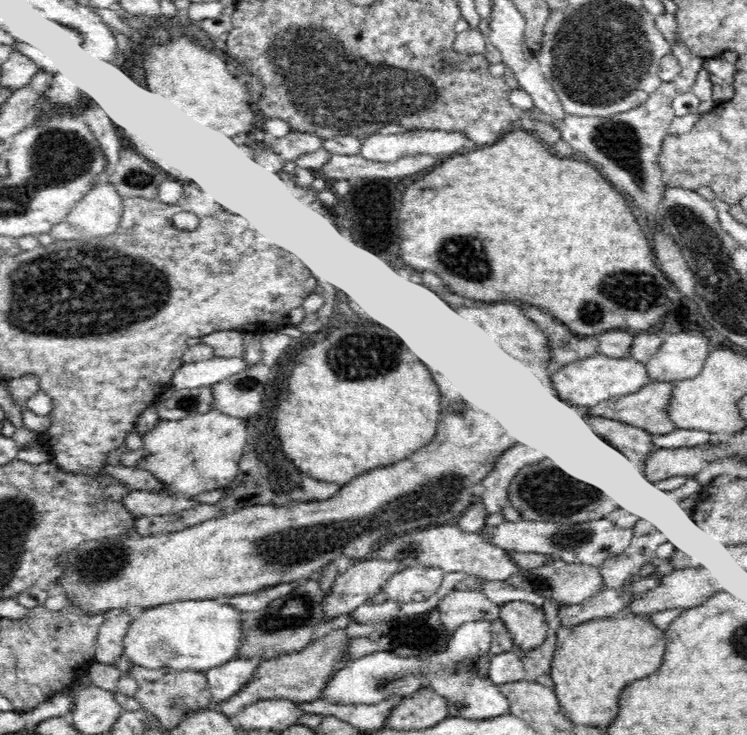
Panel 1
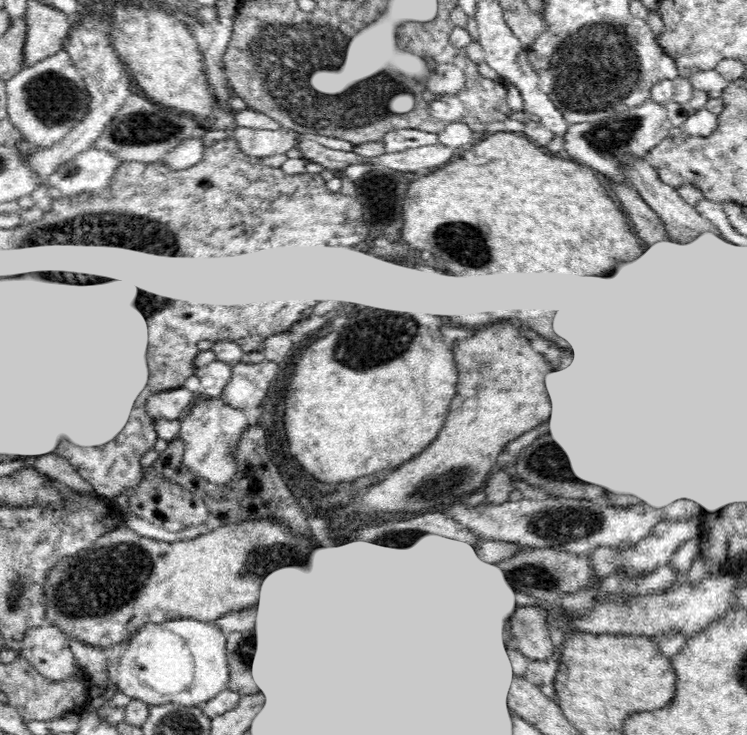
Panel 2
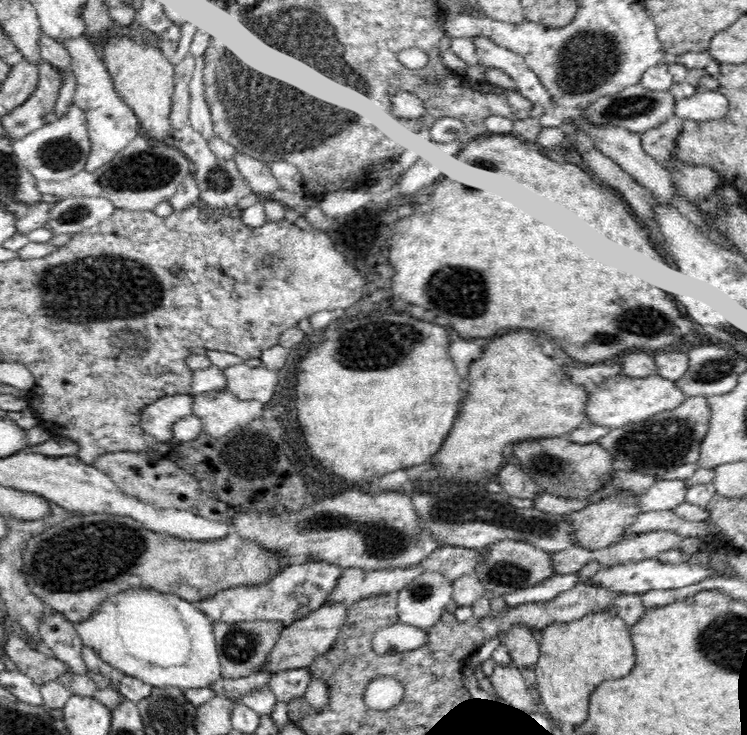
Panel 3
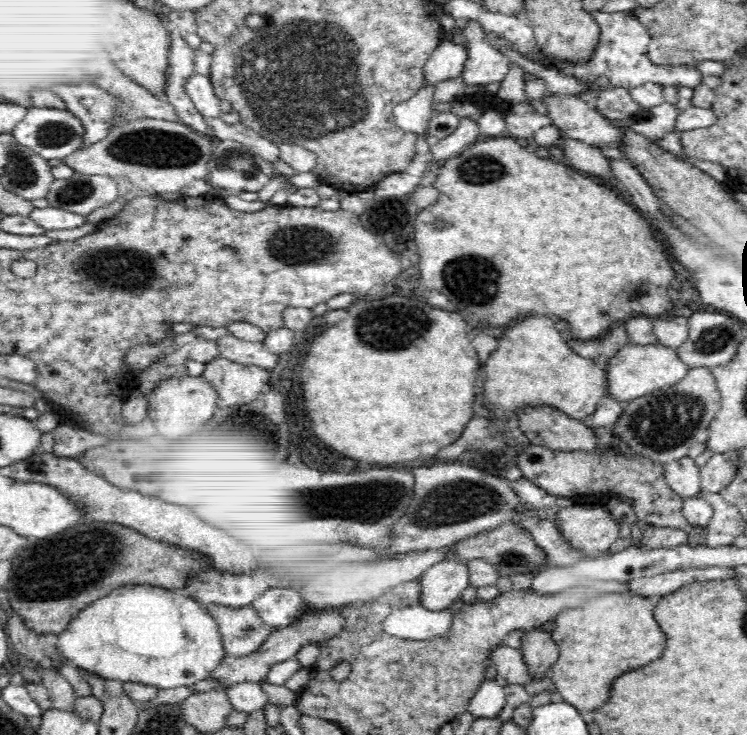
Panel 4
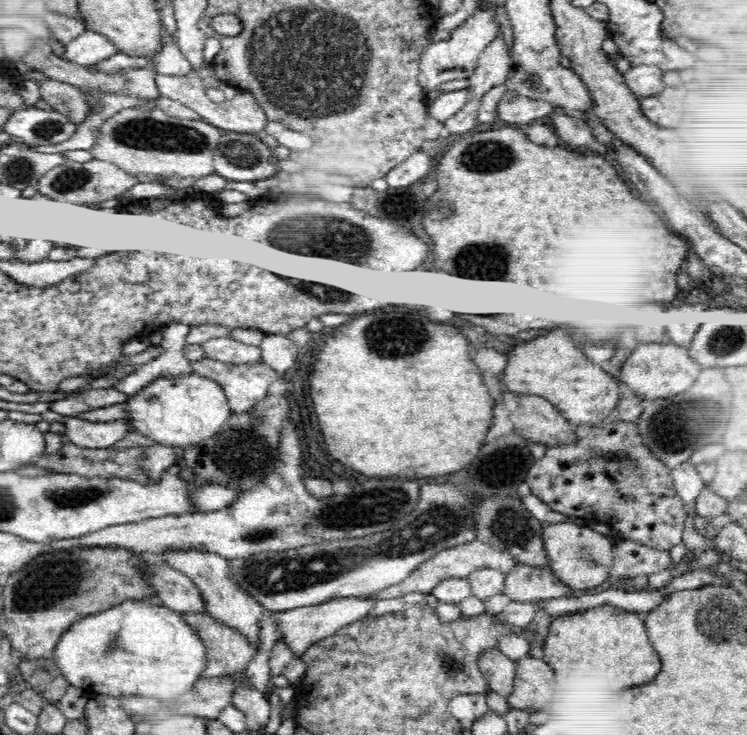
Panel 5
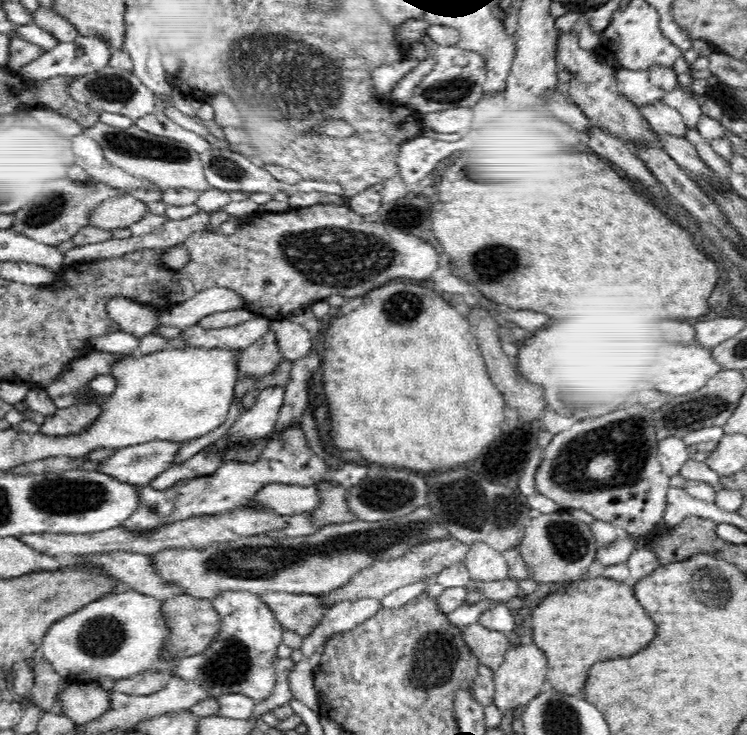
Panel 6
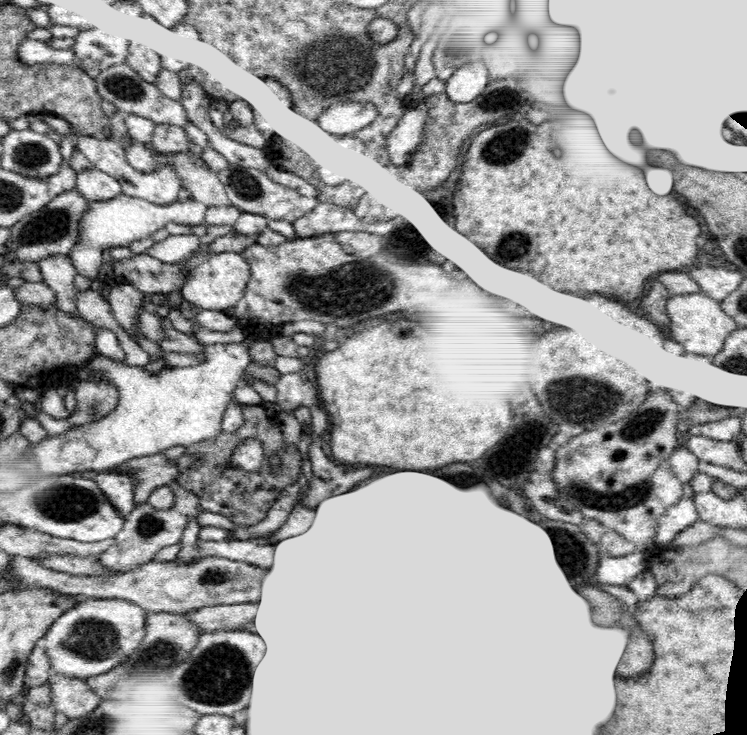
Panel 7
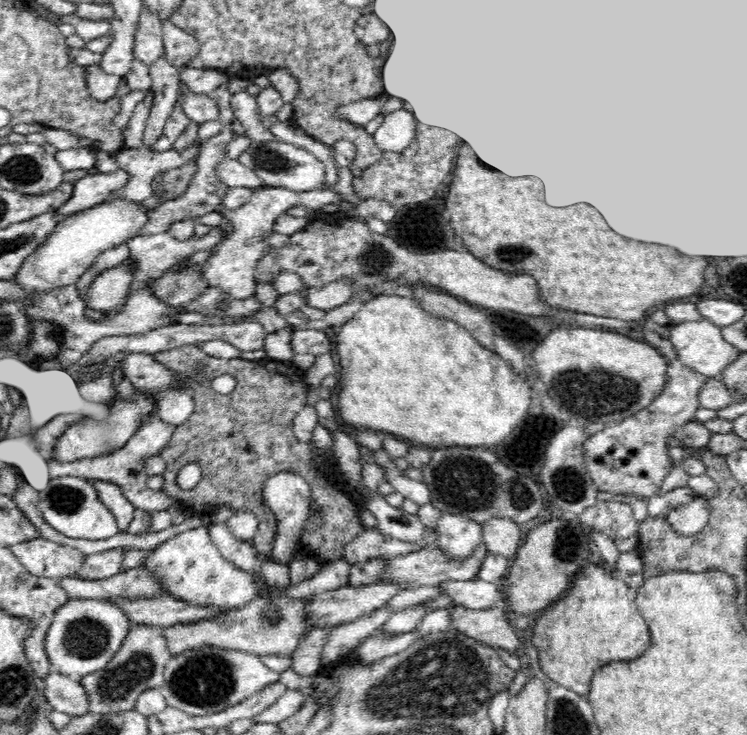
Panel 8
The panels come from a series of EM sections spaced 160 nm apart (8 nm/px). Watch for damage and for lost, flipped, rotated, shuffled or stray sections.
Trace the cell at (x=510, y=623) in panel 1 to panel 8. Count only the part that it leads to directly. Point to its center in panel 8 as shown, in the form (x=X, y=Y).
(x=525, y=724)

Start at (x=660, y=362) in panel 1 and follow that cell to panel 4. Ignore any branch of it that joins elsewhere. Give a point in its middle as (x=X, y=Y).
(x=714, y=339)

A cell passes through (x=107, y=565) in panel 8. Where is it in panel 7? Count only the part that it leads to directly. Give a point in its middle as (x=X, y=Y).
(x=148, y=530)

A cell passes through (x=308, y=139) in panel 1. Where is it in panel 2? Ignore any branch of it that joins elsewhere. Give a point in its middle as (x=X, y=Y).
(x=264, y=144)

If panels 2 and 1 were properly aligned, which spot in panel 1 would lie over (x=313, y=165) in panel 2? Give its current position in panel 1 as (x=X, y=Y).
(x=316, y=174)

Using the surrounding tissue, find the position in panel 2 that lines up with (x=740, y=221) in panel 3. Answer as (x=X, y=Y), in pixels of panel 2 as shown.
(x=730, y=215)

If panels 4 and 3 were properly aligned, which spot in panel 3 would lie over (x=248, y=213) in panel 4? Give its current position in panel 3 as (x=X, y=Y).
(x=227, y=232)

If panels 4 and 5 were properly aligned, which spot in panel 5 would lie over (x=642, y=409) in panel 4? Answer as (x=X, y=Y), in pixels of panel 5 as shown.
(x=641, y=418)

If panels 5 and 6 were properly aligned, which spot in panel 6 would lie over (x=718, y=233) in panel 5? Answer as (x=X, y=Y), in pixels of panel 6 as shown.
(x=741, y=257)

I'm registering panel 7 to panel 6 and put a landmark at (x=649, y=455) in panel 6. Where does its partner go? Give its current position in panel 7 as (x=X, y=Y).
(x=662, y=462)

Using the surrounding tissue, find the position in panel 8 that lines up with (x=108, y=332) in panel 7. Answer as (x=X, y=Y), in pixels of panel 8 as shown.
(x=90, y=327)

